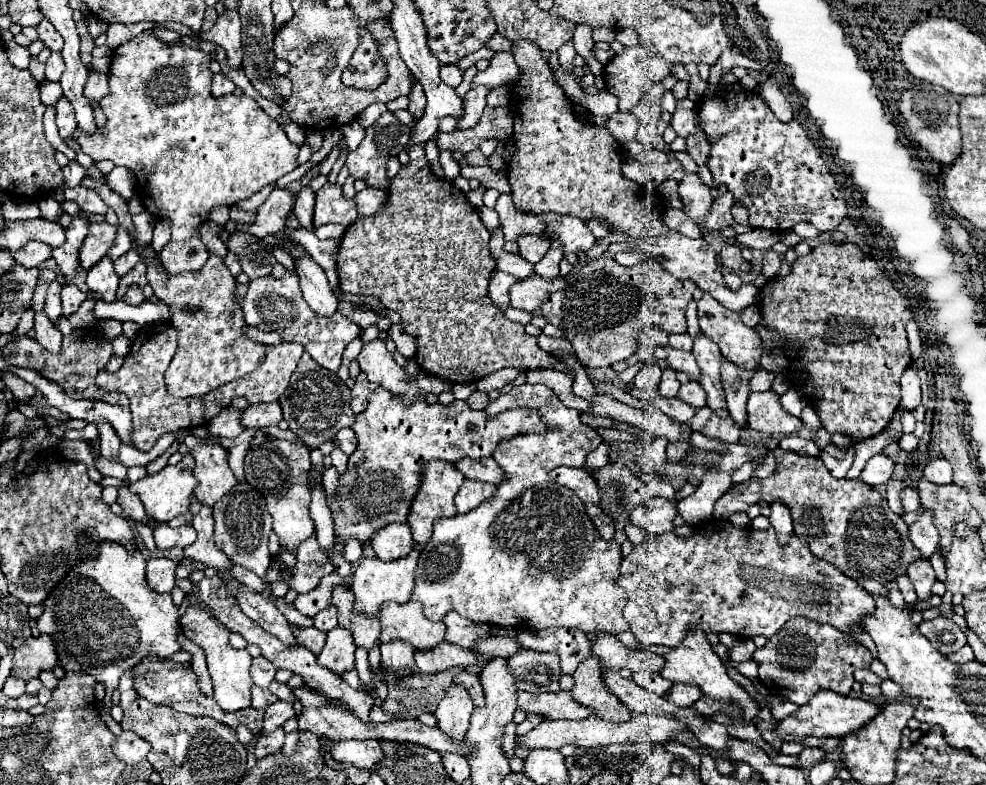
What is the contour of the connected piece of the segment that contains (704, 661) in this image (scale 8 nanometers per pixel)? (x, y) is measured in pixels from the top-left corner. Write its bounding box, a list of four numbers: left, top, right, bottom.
[662,629,762,721]

